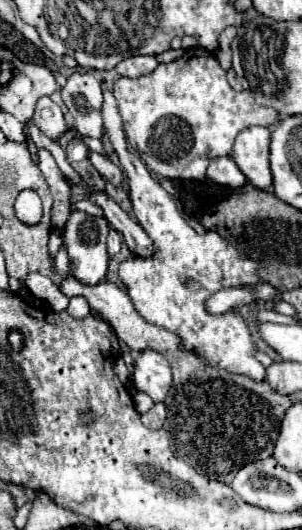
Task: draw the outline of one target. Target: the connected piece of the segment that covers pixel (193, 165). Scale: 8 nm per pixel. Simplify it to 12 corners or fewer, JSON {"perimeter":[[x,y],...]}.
{"perimeter":[[191,48],[119,78],[129,146],[171,180],[207,180],[243,128],[277,122]]}

